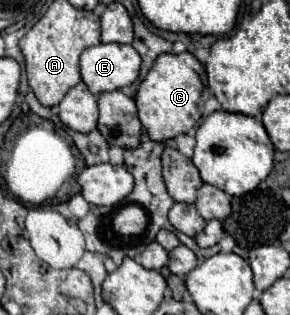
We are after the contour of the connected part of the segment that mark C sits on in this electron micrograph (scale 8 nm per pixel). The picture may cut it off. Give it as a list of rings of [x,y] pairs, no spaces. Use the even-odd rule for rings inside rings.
[[[188,51],[180,55],[162,53],[148,71],[146,79],[140,83],[140,89],[136,93],[138,117],[142,121],[142,127],[148,131],[150,139],[168,141],[174,139],[178,133],[188,133],[198,125],[204,83],[200,75],[194,71],[194,65],[200,63]]]

